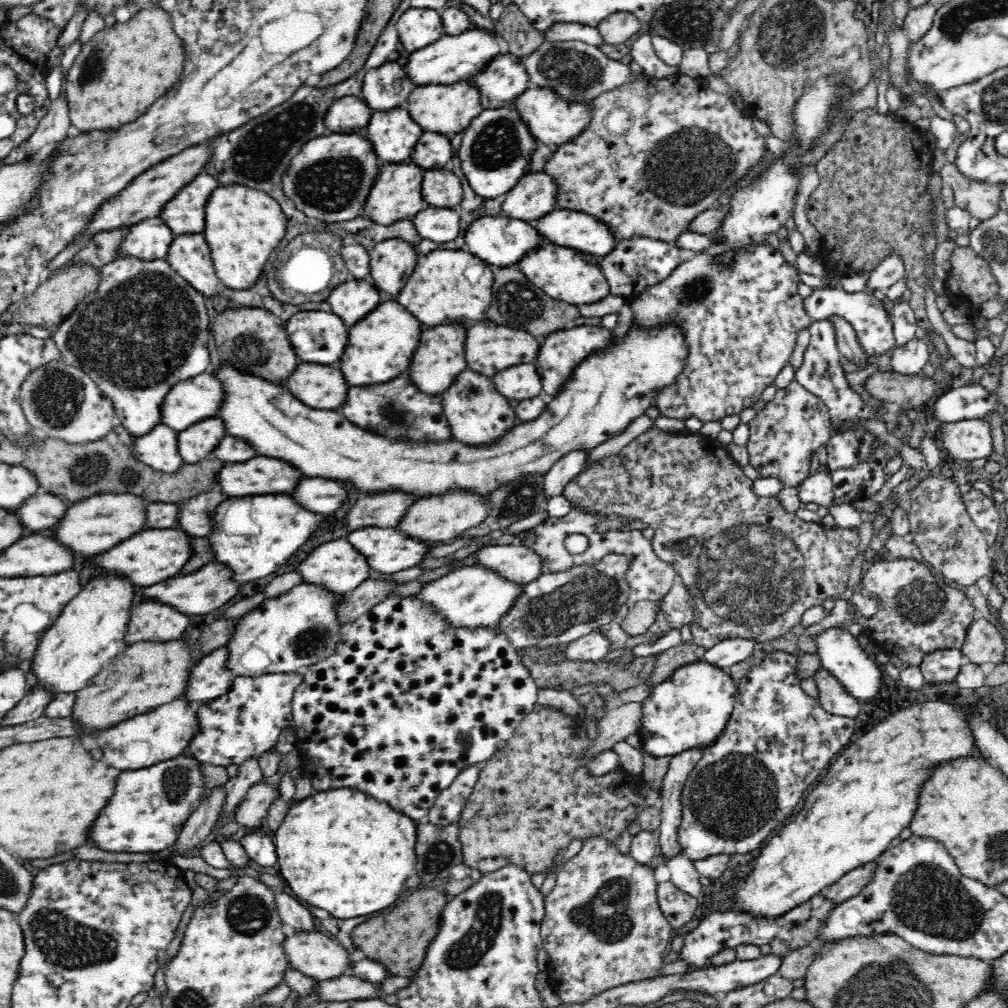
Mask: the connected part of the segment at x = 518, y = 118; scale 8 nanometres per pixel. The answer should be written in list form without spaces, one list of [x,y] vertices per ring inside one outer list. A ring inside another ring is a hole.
[[[490,107],[484,109],[463,132],[459,158],[464,175],[474,193],[486,199],[505,196],[531,172],[531,161],[540,142],[535,138],[518,107]]]

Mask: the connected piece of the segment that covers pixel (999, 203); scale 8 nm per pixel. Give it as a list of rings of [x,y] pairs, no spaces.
[[[955,164],[942,166],[942,178],[954,191],[954,201],[978,220],[990,220],[1003,210],[1003,189],[998,183],[968,181],[958,173]]]

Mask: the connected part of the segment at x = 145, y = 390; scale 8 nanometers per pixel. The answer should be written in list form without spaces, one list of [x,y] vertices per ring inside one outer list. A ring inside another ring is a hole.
[[[132,253],[118,255],[112,259],[112,262],[102,266],[101,268],[102,281],[99,282],[98,288],[91,292],[86,298],[83,298],[76,308],[59,324],[52,333],[56,339],[58,349],[62,351],[63,361],[70,366],[74,366],[83,370],[86,374],[92,377],[92,380],[100,387],[100,390],[113,402],[115,414],[118,416],[123,429],[134,439],[142,438],[146,434],[150,434],[158,424],[162,424],[164,402],[170,390],[178,384],[194,378],[199,374],[206,372],[208,364],[210,364],[210,350],[208,350],[208,340],[210,340],[210,314],[204,303],[204,294],[196,290],[190,285],[176,270],[171,268],[166,258],[144,259]]]

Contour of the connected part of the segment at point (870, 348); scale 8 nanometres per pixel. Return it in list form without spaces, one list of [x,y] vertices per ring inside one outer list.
[[[840,287],[830,290],[814,289],[810,296],[804,298],[804,302],[806,311],[816,321],[827,320],[827,316],[832,313],[846,319],[851,328],[855,330],[855,340],[858,341],[861,352],[868,358],[886,354],[898,347],[896,335],[894,335],[892,314],[890,314],[890,310],[886,310],[882,300],[874,297],[873,293],[868,293],[866,290],[846,292]]]

